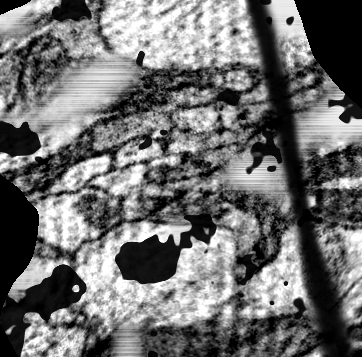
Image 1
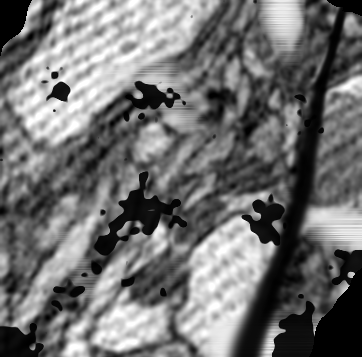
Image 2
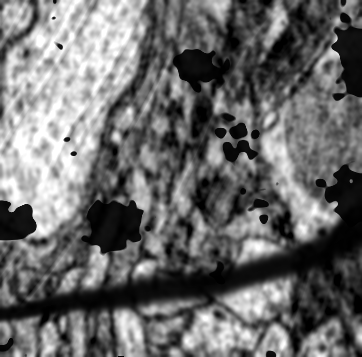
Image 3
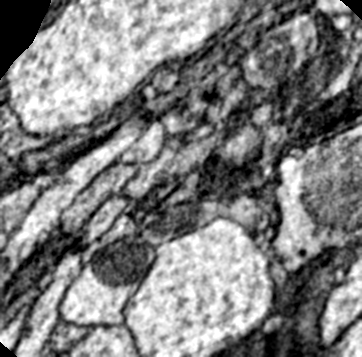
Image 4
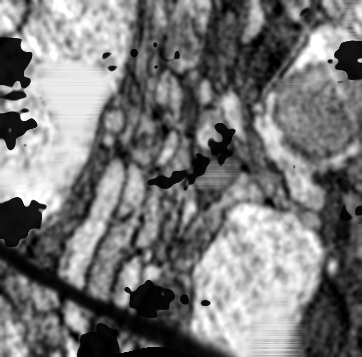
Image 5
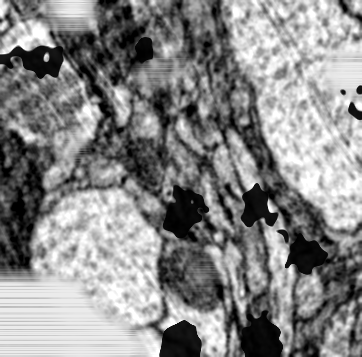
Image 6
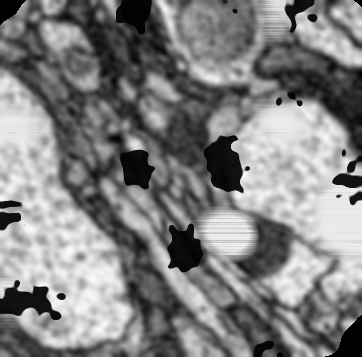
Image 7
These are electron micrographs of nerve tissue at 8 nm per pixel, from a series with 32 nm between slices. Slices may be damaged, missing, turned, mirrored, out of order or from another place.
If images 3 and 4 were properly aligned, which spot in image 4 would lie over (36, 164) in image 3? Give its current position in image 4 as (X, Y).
(68, 72)

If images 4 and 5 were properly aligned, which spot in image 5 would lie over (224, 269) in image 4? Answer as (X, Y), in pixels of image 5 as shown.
(260, 251)

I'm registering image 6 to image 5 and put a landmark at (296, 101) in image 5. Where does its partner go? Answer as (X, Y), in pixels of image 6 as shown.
(61, 86)

